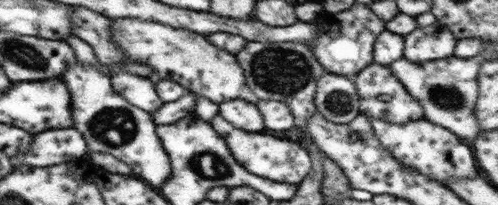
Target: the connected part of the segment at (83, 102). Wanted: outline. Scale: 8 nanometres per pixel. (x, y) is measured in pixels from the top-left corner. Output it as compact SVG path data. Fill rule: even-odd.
M79 62L63 74L60 80L68 87L72 99L73 127L84 135L89 150L98 152L105 149L111 152L115 158L119 158L121 162L128 164L132 168L135 177L140 178L152 187L160 187L169 179L171 166L169 156L164 150L160 137L156 134L156 125L152 120L152 116L149 112L124 100L112 88L109 82L110 79L110 76L102 74L95 66L80 64Z

